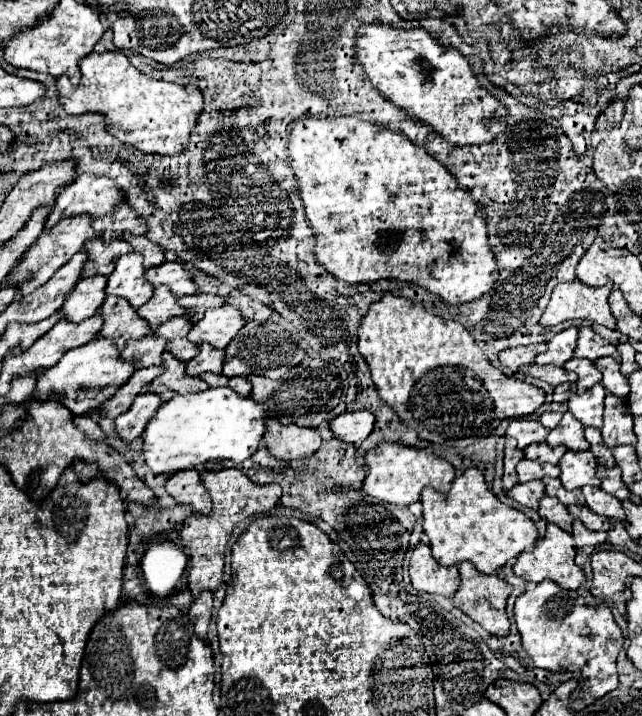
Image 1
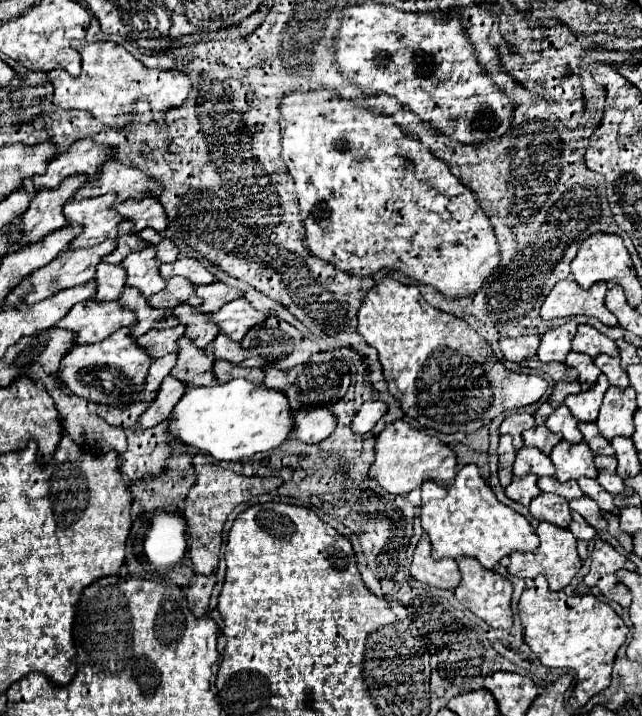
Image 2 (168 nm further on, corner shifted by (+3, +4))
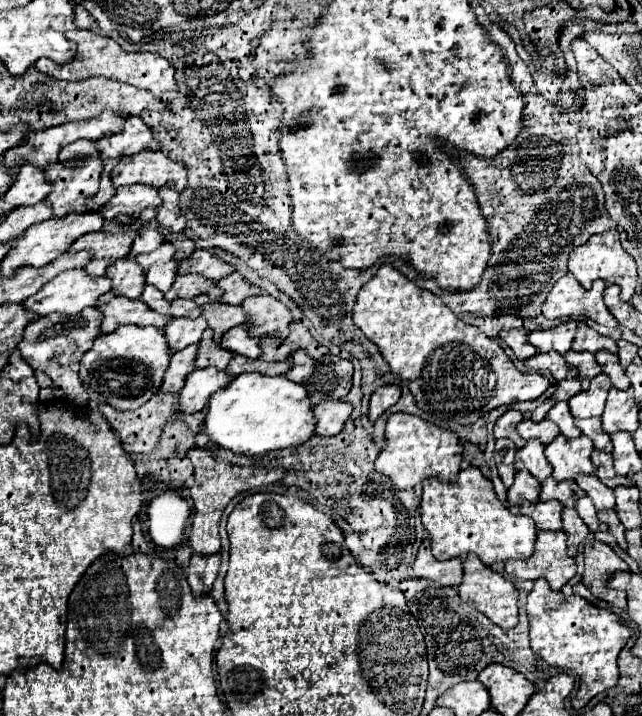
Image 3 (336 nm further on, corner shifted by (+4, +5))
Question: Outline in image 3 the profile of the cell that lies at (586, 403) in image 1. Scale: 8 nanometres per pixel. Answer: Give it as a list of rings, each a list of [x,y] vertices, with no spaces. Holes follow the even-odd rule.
[[[598,374],[588,390],[578,392],[574,398],[570,398],[570,410],[574,418],[592,418],[600,416],[606,404],[606,396],[610,390],[610,378],[606,374]]]

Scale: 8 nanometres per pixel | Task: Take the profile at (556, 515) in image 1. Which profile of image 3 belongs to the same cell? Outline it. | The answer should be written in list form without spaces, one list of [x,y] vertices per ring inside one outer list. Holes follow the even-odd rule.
[[[558,500],[548,502],[524,502],[520,506],[520,512],[524,516],[530,516],[536,522],[538,530],[558,530],[562,528],[562,504]]]

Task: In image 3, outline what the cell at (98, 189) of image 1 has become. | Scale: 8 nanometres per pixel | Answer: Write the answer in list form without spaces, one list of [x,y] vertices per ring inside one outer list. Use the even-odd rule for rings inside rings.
[[[144,150],[120,160],[114,174],[114,184],[116,188],[126,184],[148,184],[156,188],[174,184],[174,190],[182,192],[186,188],[186,178],[188,172],[182,162],[170,160],[160,150]]]

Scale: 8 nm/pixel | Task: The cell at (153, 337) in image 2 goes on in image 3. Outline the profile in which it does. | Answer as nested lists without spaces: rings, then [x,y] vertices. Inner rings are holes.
[[[172,318],[168,326],[164,326],[166,340],[172,352],[178,352],[190,344],[198,344],[202,340],[202,332],[208,328],[208,322],[200,318]]]

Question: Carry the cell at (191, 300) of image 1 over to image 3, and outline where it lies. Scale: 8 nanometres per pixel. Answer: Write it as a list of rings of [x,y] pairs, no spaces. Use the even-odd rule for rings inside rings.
[[[232,272],[226,278],[222,278],[218,286],[224,288],[224,296],[220,298],[220,302],[226,302],[226,304],[242,304],[248,296],[254,294],[252,284],[246,282],[246,278],[238,272]]]

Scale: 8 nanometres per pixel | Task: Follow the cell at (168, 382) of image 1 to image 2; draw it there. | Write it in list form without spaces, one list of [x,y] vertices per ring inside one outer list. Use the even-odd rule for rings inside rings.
[[[183,337],[179,339],[179,351],[177,351],[177,363],[175,371],[171,375],[185,383],[187,387],[191,385],[215,385],[217,379],[213,377],[213,357],[203,355],[201,349],[193,345],[191,339]]]

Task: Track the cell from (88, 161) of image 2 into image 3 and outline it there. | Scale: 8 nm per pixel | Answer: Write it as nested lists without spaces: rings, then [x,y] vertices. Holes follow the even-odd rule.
[[[130,116],[122,124],[122,132],[104,136],[96,140],[94,144],[100,150],[100,160],[110,160],[110,158],[120,158],[120,156],[132,156],[146,148],[154,148],[156,140],[150,126],[142,118]]]

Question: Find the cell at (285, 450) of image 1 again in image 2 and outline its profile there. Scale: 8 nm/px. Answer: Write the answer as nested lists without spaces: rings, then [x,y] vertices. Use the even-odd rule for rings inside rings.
[[[315,409],[315,411],[297,411],[293,415],[295,427],[291,431],[293,439],[301,443],[321,443],[335,431],[335,417],[327,409]]]

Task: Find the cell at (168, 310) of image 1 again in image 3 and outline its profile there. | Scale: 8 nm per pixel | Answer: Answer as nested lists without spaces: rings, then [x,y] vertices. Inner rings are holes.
[[[184,274],[176,278],[176,282],[164,294],[164,298],[172,302],[176,298],[194,298],[200,294],[206,294],[210,300],[218,300],[222,296],[222,288],[214,280],[202,278],[198,274]]]

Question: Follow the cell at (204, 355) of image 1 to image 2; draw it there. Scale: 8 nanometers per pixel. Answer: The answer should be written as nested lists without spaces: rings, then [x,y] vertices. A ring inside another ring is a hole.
[[[219,333],[217,339],[205,349],[209,355],[213,355],[215,359],[223,359],[223,361],[229,361],[229,363],[241,363],[243,359],[247,359],[247,351],[241,349],[239,343],[231,341],[227,335]]]

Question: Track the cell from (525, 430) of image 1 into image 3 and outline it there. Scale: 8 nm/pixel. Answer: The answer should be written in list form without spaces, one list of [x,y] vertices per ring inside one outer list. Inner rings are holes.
[[[508,410],[506,414],[502,414],[498,420],[496,420],[496,426],[494,426],[494,436],[496,438],[510,438],[518,448],[522,448],[526,444],[526,440],[522,440],[516,432],[516,424],[524,418],[522,412],[518,410]]]

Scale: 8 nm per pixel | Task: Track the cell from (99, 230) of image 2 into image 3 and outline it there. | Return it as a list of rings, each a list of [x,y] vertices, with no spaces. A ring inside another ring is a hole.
[[[132,184],[122,186],[116,190],[116,196],[100,208],[100,214],[106,218],[104,232],[116,234],[116,232],[132,232],[140,230],[140,212],[148,206],[160,206],[162,198],[158,194],[158,188],[146,186],[146,184]]]

